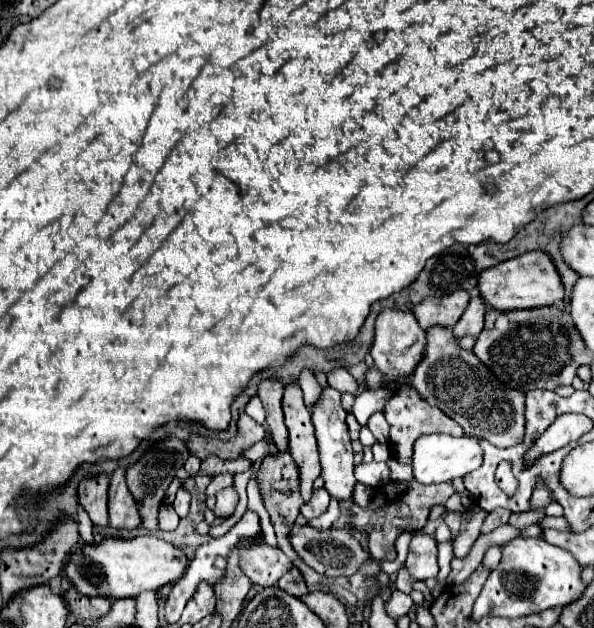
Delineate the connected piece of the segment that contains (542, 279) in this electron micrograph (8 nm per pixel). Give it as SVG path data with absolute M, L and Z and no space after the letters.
M524 253L520 257L514 257L510 261L504 261L496 267L484 269L482 277L478 279L480 297L496 311L514 311L514 309L532 309L542 305L554 305L558 299L562 301L564 291L560 277L556 273L554 263L546 253Z

